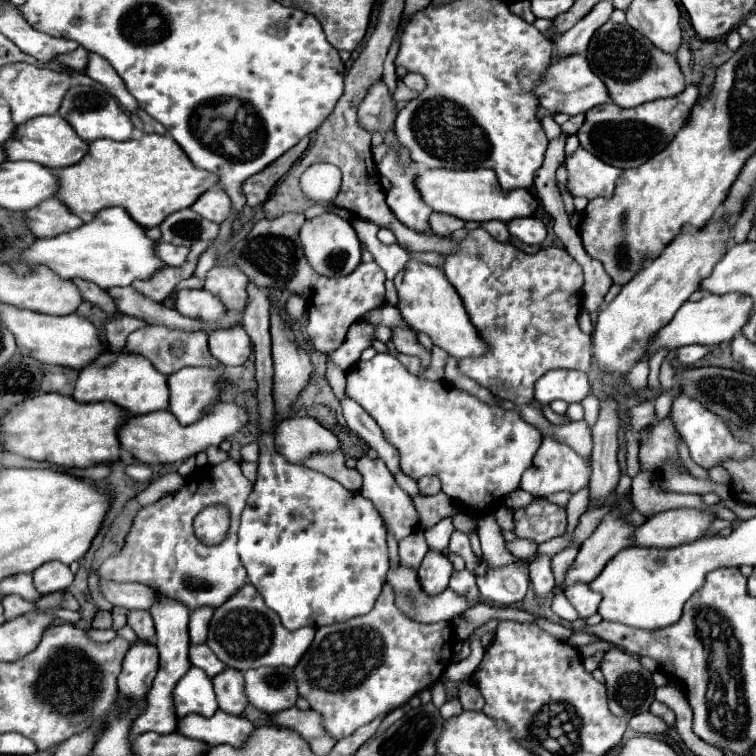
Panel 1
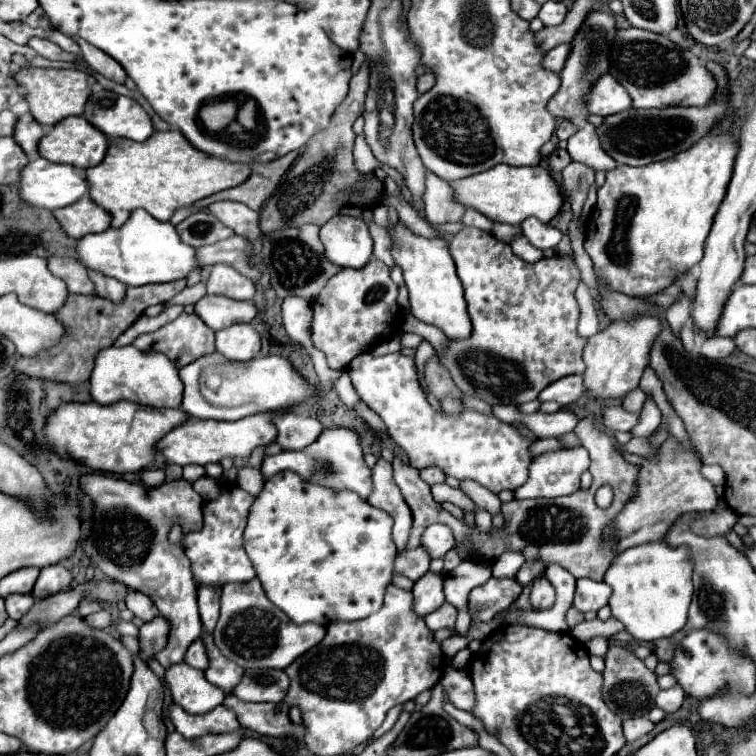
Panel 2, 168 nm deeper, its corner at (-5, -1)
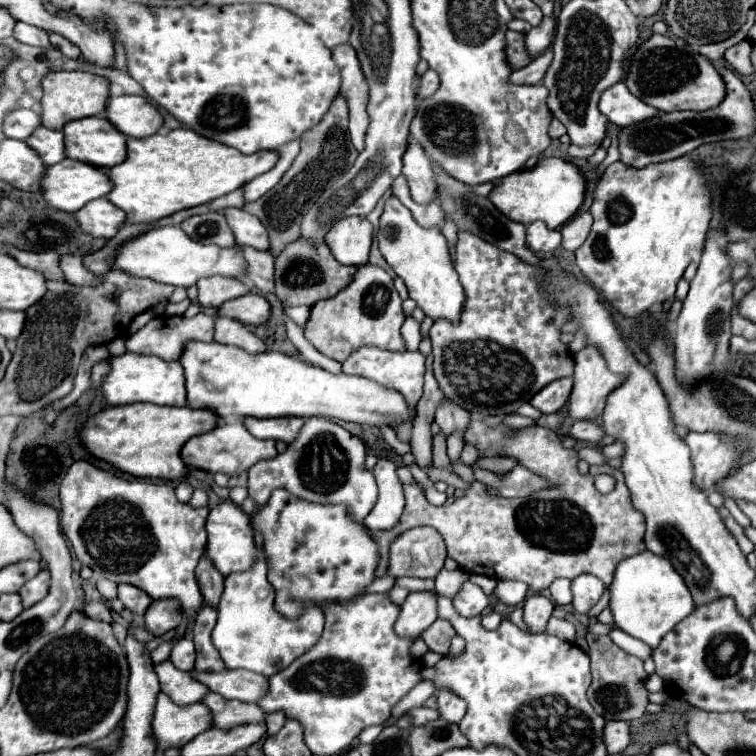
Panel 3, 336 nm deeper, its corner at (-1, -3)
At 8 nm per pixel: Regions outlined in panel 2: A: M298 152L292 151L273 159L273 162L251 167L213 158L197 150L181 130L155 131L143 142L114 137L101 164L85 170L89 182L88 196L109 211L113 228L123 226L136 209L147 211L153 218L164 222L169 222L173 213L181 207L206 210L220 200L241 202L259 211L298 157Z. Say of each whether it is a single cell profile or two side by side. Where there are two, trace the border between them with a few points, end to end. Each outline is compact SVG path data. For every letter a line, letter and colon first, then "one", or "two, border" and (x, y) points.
A: two, border (252, 167), (249, 176), (243, 182), (210, 194), (191, 205)

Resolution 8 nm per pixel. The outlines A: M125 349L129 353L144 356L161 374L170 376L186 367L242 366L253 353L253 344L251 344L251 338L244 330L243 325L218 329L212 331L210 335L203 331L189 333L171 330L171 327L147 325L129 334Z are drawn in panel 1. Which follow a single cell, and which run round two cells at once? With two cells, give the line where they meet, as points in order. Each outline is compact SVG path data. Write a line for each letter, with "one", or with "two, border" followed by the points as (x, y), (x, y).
A: two, border (208, 335), (208, 349), (219, 364)

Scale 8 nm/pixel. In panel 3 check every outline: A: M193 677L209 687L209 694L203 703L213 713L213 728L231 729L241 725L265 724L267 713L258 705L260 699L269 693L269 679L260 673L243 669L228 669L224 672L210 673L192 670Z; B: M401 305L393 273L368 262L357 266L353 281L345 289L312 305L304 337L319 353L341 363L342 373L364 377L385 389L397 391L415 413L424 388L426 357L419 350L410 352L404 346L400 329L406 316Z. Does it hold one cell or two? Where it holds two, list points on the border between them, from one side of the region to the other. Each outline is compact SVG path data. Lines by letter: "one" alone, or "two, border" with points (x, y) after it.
A: two, border (210, 692), (218, 692), (225, 698), (257, 704)
B: two, border (406, 350), (397, 351), (382, 349), (376, 346), (360, 346), (342, 364)

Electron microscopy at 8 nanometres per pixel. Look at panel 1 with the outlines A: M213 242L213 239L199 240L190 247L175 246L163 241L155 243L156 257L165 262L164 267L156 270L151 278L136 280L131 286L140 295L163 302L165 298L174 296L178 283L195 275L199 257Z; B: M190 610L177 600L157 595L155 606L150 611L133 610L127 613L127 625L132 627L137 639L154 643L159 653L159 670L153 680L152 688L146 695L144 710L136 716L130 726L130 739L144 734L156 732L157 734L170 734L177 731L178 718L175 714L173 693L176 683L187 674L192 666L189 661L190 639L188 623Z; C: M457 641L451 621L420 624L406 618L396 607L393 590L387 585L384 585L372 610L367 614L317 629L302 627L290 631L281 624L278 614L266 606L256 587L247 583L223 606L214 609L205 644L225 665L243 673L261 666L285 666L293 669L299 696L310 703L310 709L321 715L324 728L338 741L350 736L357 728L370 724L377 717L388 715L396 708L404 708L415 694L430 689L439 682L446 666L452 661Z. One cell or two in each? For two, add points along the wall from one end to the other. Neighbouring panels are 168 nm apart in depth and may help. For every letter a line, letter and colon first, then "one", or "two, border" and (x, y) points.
A: two, border (189, 247), (186, 259), (182, 264), (177, 266), (165, 265)
B: two, border (149, 611), (154, 624), (154, 642)
C: two, border (315, 629), (311, 643), (293, 669)

